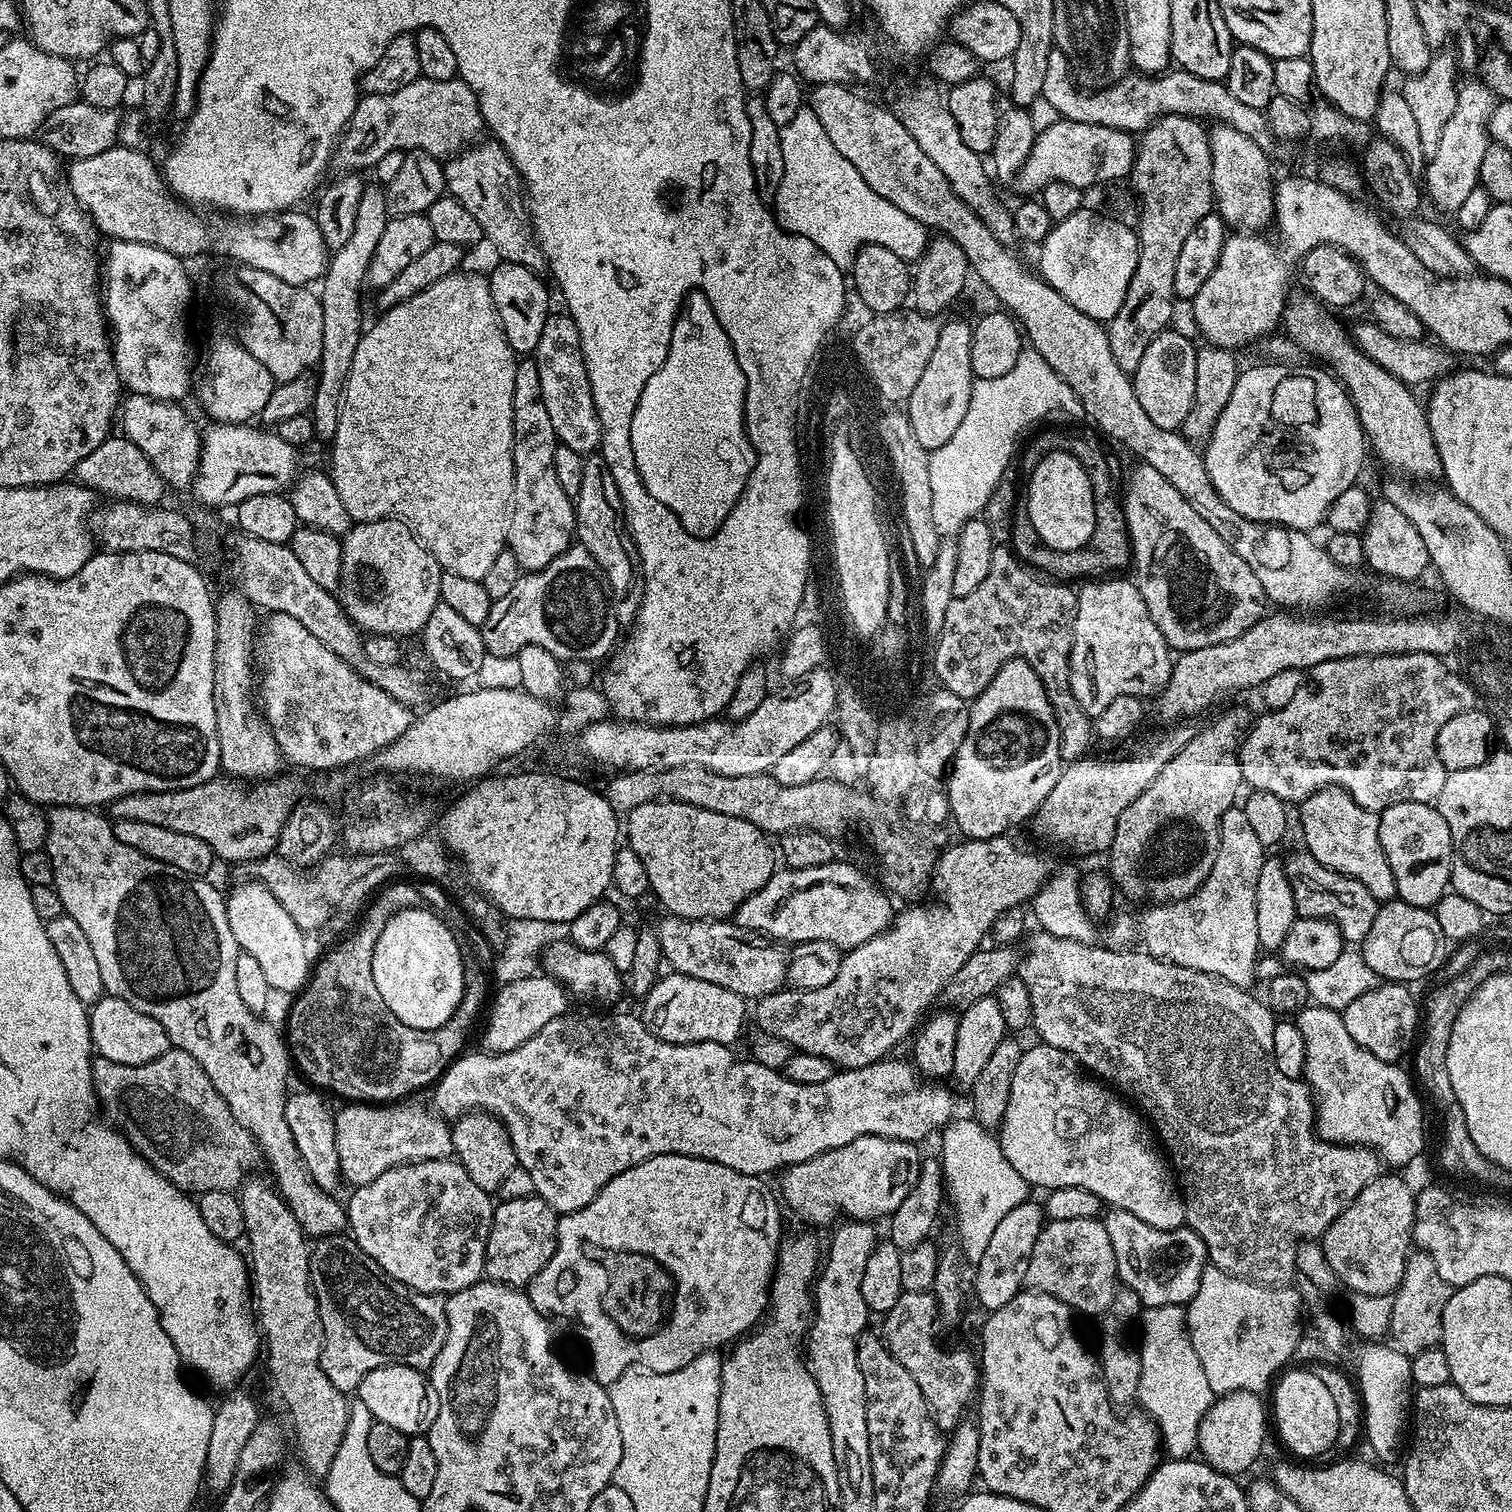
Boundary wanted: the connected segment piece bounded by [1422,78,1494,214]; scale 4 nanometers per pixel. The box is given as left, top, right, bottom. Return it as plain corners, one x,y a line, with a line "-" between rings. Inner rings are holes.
1479,79
1469,80
1472,80
1469,84
1459,85
1454,114
1450,114
1450,120
1442,129
1442,136
1438,138
1438,150
1427,157
1428,169
1424,172
1424,180
1422,176
1427,199
1429,196
1438,207
1445,208
1448,214
1454,214
1458,206
1462,206
1470,190
1478,187
1482,158
1490,143
1488,119
1492,116
1494,107
1492,89
1487,88

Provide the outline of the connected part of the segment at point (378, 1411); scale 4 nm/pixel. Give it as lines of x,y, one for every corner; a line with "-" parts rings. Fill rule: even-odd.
387,1364
378,1366
378,1370
370,1370
370,1374
362,1378
358,1400
370,1410
375,1423
394,1426
394,1430
402,1430
409,1438
428,1433
436,1417
436,1391
431,1379
421,1369
401,1364

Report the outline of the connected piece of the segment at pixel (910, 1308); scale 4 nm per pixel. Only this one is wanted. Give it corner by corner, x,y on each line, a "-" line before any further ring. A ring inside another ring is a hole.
931,1291
926,1292
906,1292
900,1293
898,1302
883,1317
884,1332
882,1339
888,1345
891,1352
899,1364
906,1366
910,1370
910,1378
918,1382
918,1390
922,1390
924,1401
932,1413
932,1420
941,1433
951,1433
952,1429
965,1417
968,1403
973,1403
974,1397
978,1392
978,1360
975,1355
972,1356
964,1348
943,1348
936,1341
936,1320
938,1324
938,1307
936,1305
935,1295

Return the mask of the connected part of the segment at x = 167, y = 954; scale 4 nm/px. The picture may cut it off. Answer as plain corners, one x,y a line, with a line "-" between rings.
53,807
47,813
48,843
46,851
54,866
54,878
51,885
55,888
58,898
62,898
64,915
74,918
74,922
78,922
78,926
82,926
86,938
90,942
90,947
94,949
94,958
98,962
98,971
102,974
105,993
122,998
122,1002
130,1002
130,1006
134,1006
134,1010
142,1010
142,1014
150,1014
150,1018
154,1018
154,1022
158,1022
162,1026
162,1030
166,1030
169,1045
173,1048
186,1050
186,1054
190,1054
190,1058
194,1058
198,1062
198,1066
202,1066
202,1070
206,1070
206,1078
210,1078
210,1082
214,1082
214,1090
218,1090
218,1094
222,1094
222,1098
230,1106
232,1113
238,1118
238,1122
242,1122
244,1129
256,1140
256,1145
260,1147
263,1163
265,1165
268,1163
268,1168
272,1171
273,1178
276,1179
274,1181
276,1191
290,1206
294,1218
298,1218
305,1236
319,1238
343,1233
348,1227
348,1214
345,1205
341,1201
339,1204
333,1193
322,1190
322,1186
318,1186
318,1182
314,1182
310,1170
302,1162
298,1146
294,1142
294,1134
290,1134
290,1126
286,1126
286,1104
290,1095
290,1089
288,1089
290,1053
286,1047
285,1037
281,1035
276,1026
268,1024
260,1014
250,1011
246,1002
242,1002
241,996
238,995
234,962
238,962
238,954
241,950
238,942
234,942
234,934
231,932
230,922
226,918
225,893
223,891
220,893
211,884
211,879
191,876
182,870
174,870
174,866
166,866
166,862
158,862
154,858
134,850
134,846
126,846
126,842
118,842
112,829
113,821
107,815
104,815
105,817
99,816
98,813
99,811
90,808

